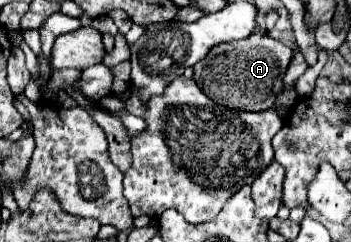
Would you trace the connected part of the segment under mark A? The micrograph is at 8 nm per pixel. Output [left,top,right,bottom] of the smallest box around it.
[194,33,294,111]

